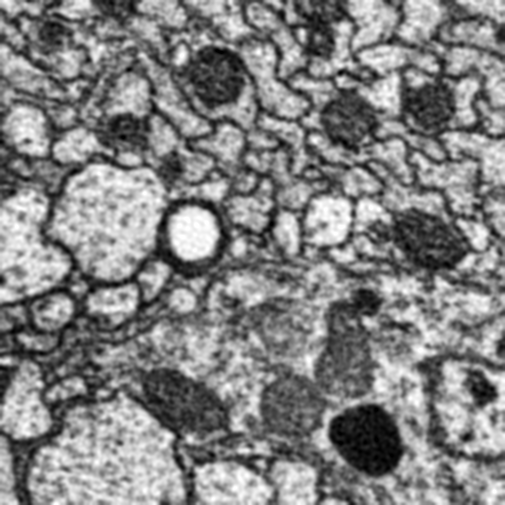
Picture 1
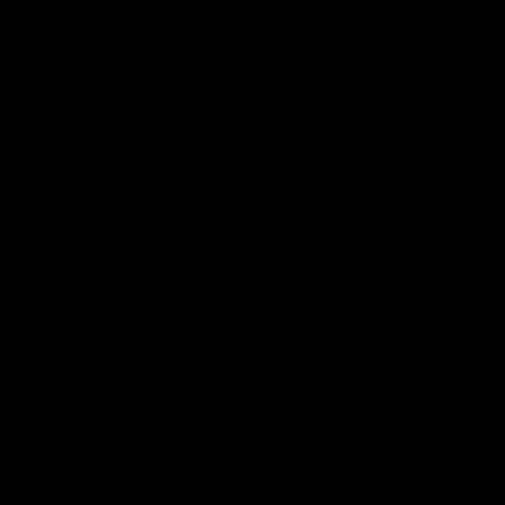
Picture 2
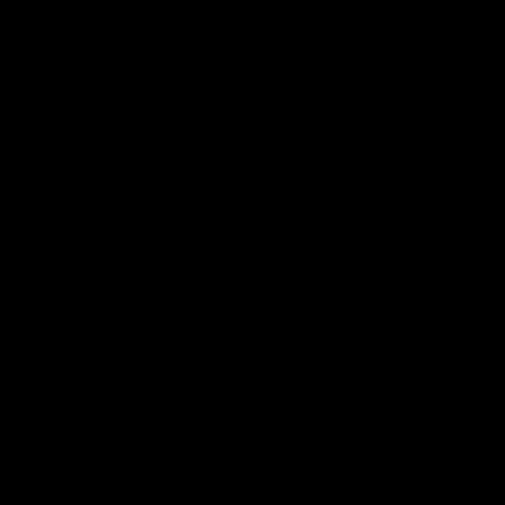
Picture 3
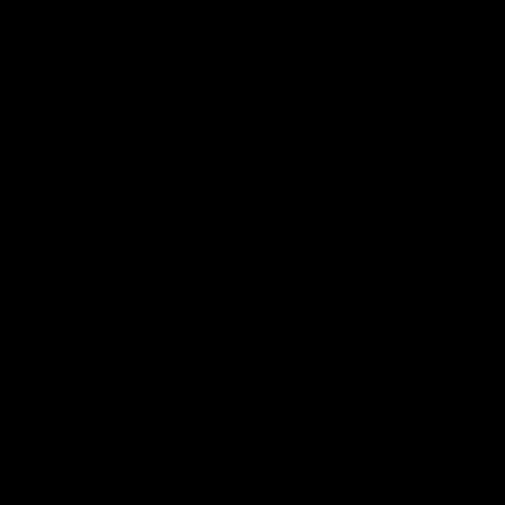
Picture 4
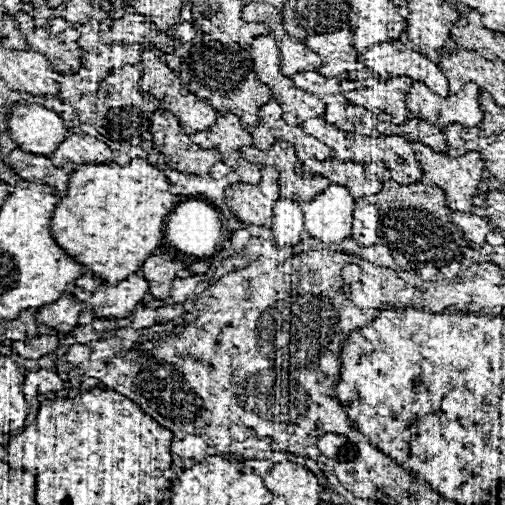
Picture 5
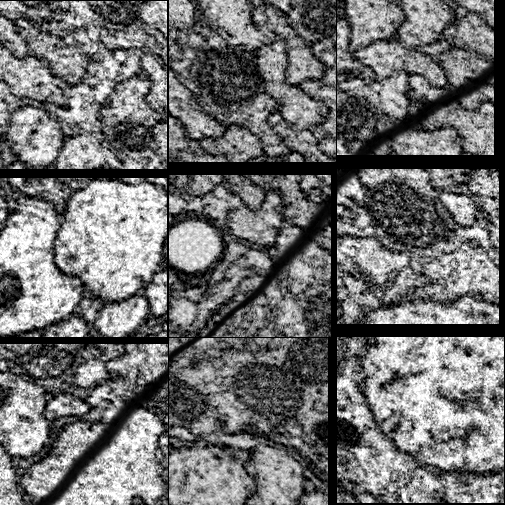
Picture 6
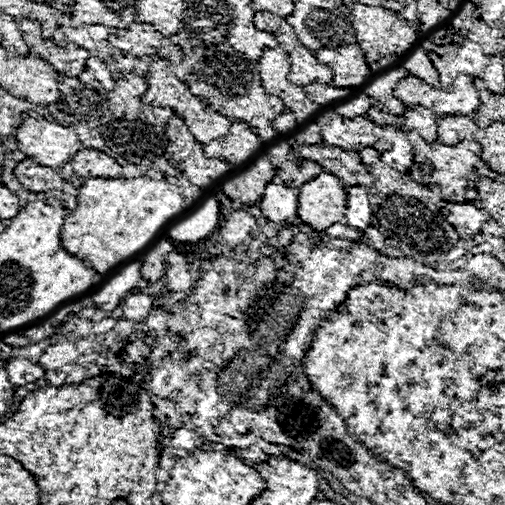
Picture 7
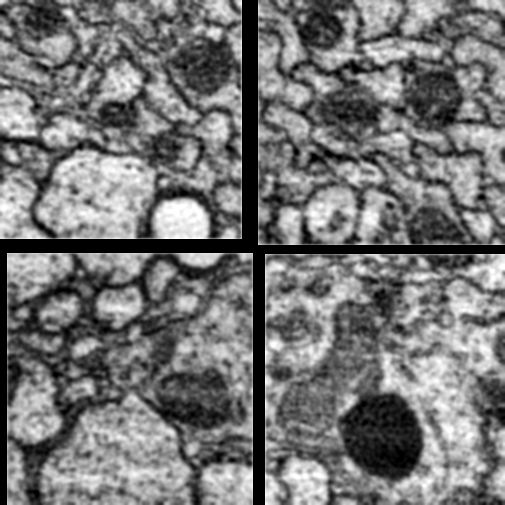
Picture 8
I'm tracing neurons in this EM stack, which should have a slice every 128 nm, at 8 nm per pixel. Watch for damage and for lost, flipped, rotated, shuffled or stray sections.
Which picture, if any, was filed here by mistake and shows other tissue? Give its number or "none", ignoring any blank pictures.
none

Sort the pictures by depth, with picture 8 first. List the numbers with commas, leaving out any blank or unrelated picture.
8, 1, 6, 5, 7

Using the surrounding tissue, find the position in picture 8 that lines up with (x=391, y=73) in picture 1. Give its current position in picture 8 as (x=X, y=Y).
(x=396, y=65)

